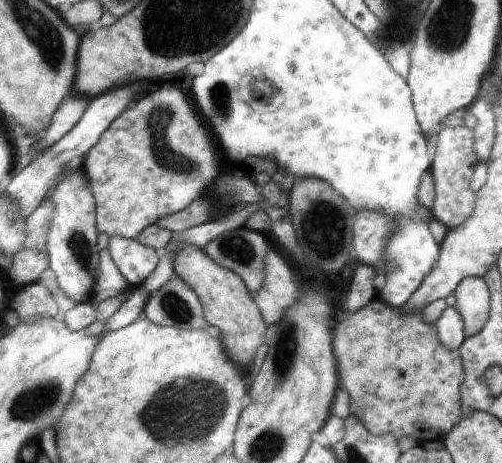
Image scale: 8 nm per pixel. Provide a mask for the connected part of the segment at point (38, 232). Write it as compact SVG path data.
M48 197L36 207L36 210L30 213L29 217L25 218L28 236L24 242L24 249L45 250L49 224L53 219L53 210L53 202Z

